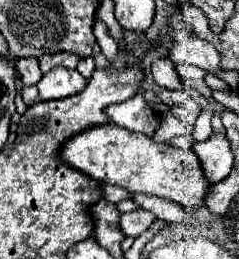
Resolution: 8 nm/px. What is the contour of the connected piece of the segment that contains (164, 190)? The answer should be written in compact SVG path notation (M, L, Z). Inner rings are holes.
M115 124L91 126L81 134L71 136L61 144L59 158L97 182L115 184L129 192L153 194L177 202L185 208L201 206L203 194L207 194L209 186L193 150L181 150L171 144L157 144L145 134L137 134Z

